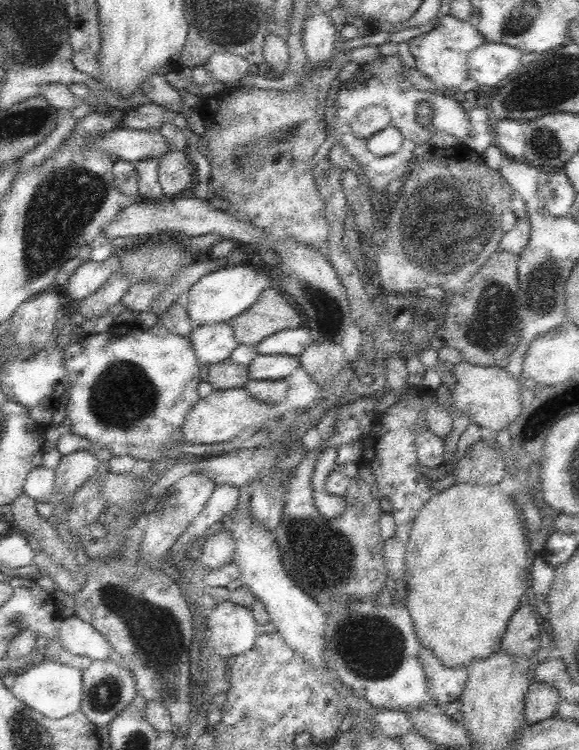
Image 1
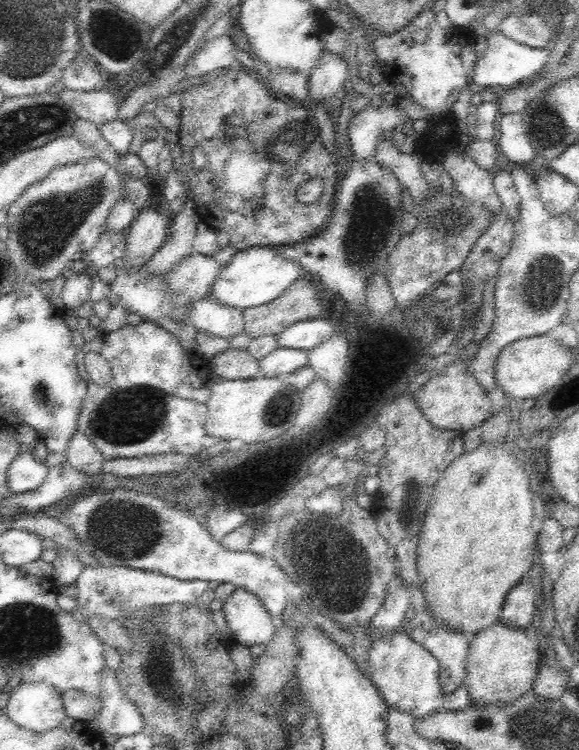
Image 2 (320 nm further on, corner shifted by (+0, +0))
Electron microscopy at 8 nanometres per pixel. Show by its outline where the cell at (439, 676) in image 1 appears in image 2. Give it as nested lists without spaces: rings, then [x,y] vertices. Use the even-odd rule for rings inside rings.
[[[421,590],[412,591],[410,604],[414,608],[415,615],[403,629],[410,635],[410,638],[421,644],[438,659],[439,682],[441,683],[442,694],[446,695],[454,692],[458,686],[463,684],[463,678],[466,676],[470,637],[458,630],[450,630],[445,626],[440,626],[434,620],[430,605],[425,600]]]

